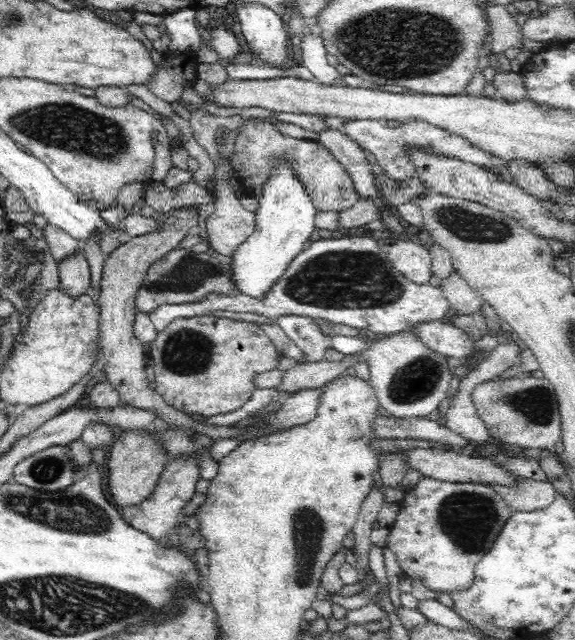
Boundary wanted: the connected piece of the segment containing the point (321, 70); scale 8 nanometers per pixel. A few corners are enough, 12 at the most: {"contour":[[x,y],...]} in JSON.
{"contour":[[316,30],[302,37],[302,63],[319,85],[343,85]]}

